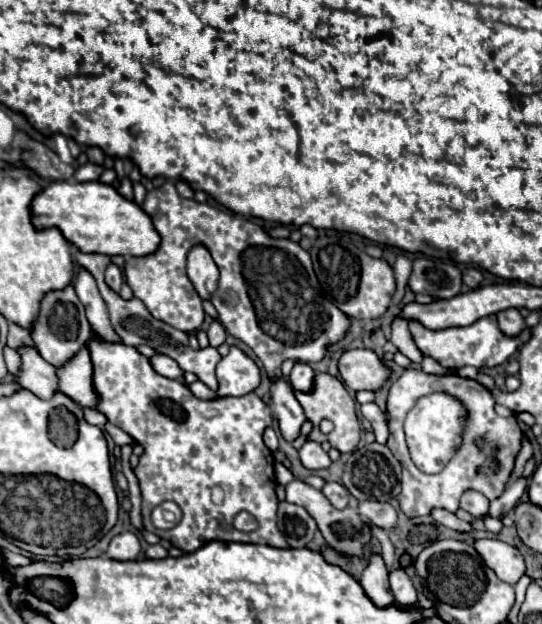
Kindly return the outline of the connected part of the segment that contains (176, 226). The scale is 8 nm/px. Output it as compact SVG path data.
M165 182L161 188L147 192L143 210L151 218L161 242L153 254L125 260L123 272L133 296L139 298L157 320L183 332L197 332L201 328L205 312L199 294L195 294L185 274L185 258L193 246L205 246L221 272L219 290L213 300L219 320L231 336L245 342L257 354L271 380L281 378L283 360L319 362L331 344L345 338L351 320L333 306L333 302L321 298L309 252L297 242L271 238L249 218L181 198L173 182Z

